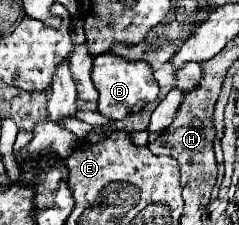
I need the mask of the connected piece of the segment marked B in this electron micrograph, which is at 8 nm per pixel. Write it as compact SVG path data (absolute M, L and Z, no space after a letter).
M109 52L95 56L93 82L99 90L99 112L111 120L123 120L139 102L155 102L159 96L159 84L145 62L129 62Z

